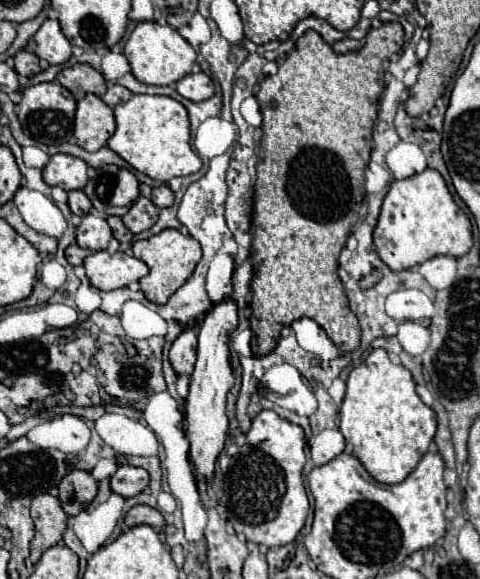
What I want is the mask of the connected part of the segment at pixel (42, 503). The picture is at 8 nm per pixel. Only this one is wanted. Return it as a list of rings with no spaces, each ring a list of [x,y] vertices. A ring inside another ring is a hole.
[[[48,493],[36,495],[32,499],[30,513],[32,513],[34,525],[36,525],[36,535],[30,545],[30,561],[36,563],[48,547],[60,543],[68,517],[62,511],[58,497],[52,497]]]

